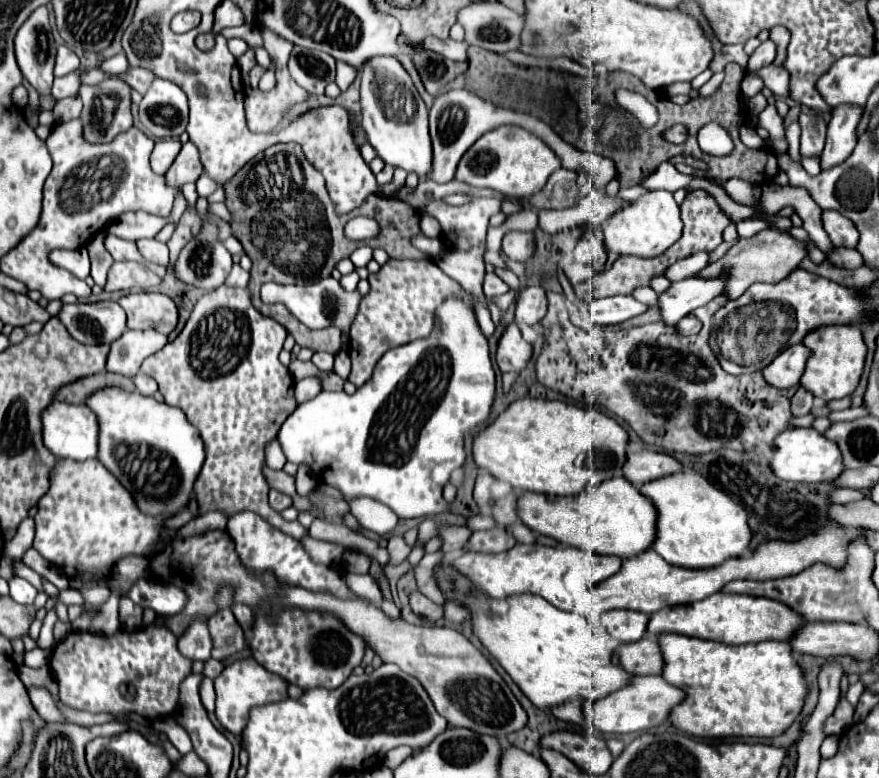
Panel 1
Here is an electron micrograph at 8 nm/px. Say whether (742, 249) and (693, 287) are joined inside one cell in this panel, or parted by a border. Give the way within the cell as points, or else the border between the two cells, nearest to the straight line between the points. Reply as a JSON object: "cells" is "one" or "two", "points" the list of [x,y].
{"cells":"two","points":[[698,276],[705,278],[714,278],[716,275],[722,274],[727,269]]}

